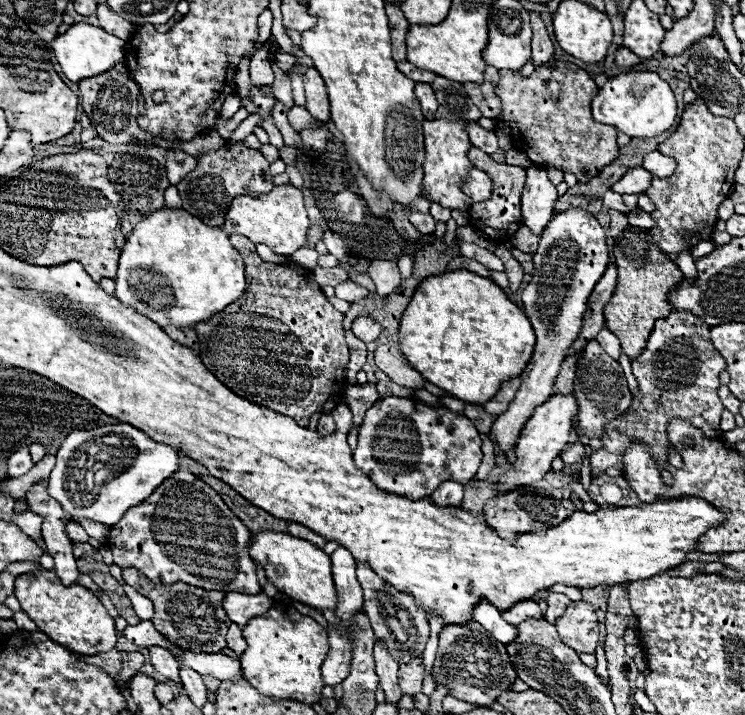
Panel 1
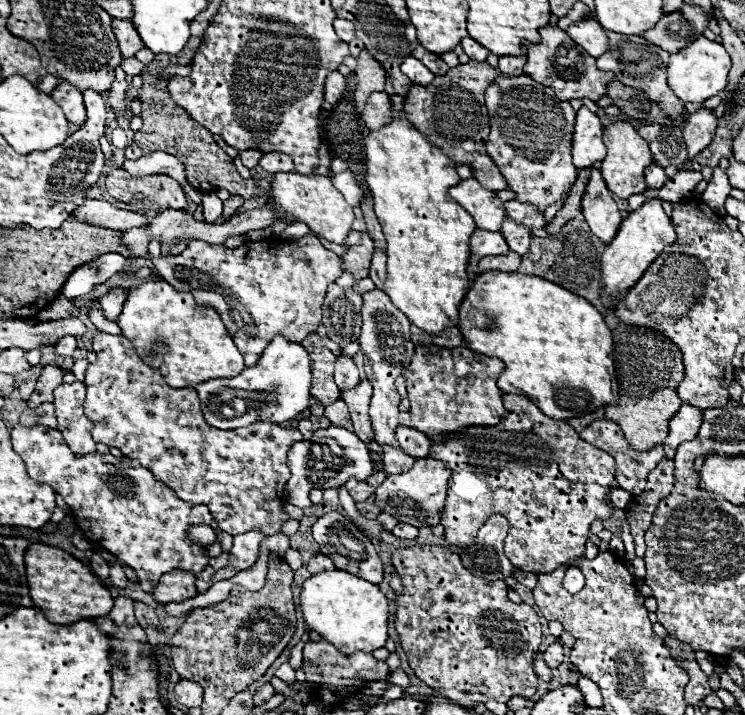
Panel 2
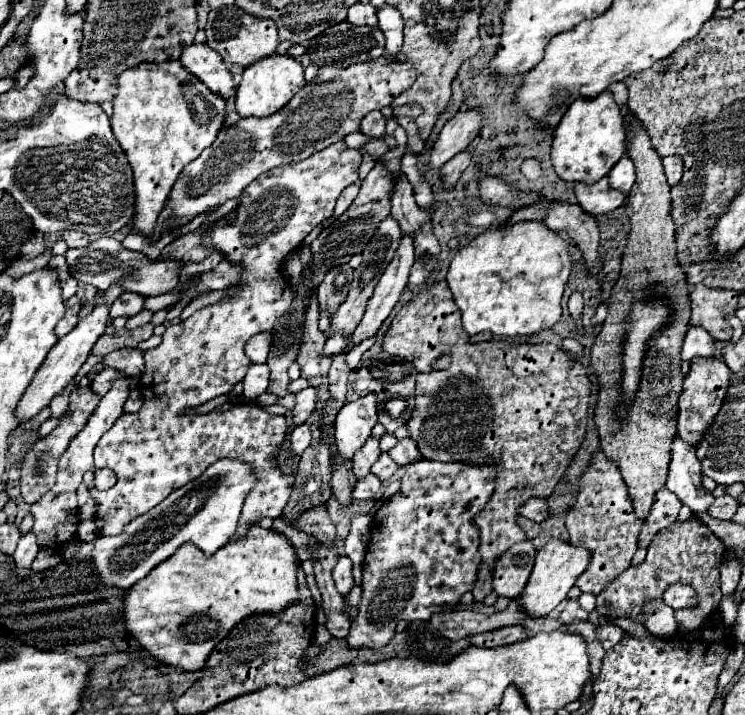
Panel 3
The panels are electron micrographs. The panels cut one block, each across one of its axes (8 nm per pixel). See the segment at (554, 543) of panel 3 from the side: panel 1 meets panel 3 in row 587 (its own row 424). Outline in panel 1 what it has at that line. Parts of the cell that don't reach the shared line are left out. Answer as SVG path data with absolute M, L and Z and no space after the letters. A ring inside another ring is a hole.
M554 394L534 410L532 418L526 422L524 430L520 432L520 440L514 448L516 462L512 464L512 470L518 470L518 472L506 472L498 476L498 486L502 492L510 492L518 486L526 486L544 478L544 474L550 470L552 460L566 450L568 438L572 432L572 418L578 416L578 412L580 408L574 394Z

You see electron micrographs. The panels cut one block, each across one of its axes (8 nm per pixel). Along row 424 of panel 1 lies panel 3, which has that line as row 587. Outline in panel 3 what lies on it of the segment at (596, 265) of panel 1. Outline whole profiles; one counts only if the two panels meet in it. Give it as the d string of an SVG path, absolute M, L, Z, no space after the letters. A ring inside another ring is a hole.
M530 540L514 544L498 556L492 568L492 588L498 592L498 596L514 600L522 594L534 566L534 558L536 548Z

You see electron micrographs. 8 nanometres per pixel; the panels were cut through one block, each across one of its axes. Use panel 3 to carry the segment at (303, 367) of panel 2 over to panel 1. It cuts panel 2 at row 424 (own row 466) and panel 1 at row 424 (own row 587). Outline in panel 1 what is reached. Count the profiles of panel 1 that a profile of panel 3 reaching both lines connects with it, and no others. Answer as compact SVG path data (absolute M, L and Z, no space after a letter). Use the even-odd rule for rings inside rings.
M128 422L106 424L94 430L76 430L68 434L68 438L64 440L64 444L56 454L56 466L50 474L48 492L64 506L64 512L72 520L90 518L100 524L112 526L122 518L124 510L144 502L144 498L148 498L156 490L156 486L160 486L160 482L170 478L178 470L178 460L180 454L176 448L154 442L152 438L148 438L144 432L140 432Z

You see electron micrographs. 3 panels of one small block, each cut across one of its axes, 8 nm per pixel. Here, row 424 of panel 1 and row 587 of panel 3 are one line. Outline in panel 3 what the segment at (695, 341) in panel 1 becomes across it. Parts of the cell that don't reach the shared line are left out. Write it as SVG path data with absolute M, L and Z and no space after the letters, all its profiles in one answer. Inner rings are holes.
M686 520L686 522L674 522L670 528L658 532L648 546L648 556L640 566L630 566L628 572L622 572L604 592L598 596L596 610L604 618L632 618L632 620L644 620L642 604L646 600L660 598L662 592L676 582L690 584L698 594L698 606L696 608L684 608L676 612L678 628L684 632L690 632L698 628L710 612L714 612L720 604L722 592L720 592L720 566L724 560L724 546L722 542L712 534L712 530L702 524L700 520Z

